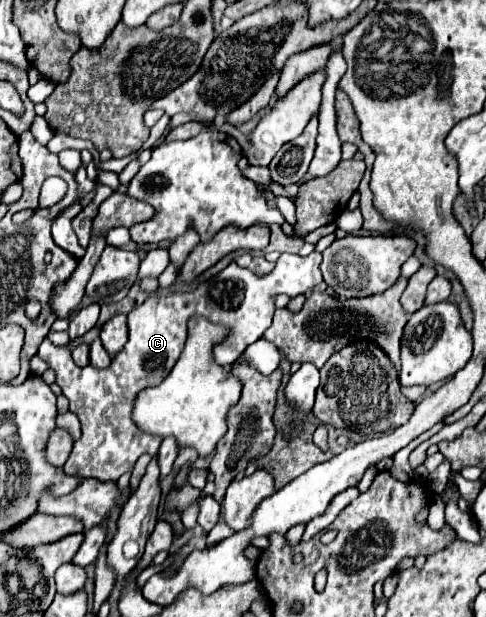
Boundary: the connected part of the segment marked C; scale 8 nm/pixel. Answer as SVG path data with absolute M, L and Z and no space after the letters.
M312 252L310 256L282 254L270 274L256 276L232 262L216 276L216 280L208 280L192 292L164 298L150 296L142 306L136 306L128 314L128 342L106 370L98 370L90 364L80 368L74 364L66 346L58 348L48 338L44 338L38 348L38 356L56 372L56 384L70 400L70 412L74 412L82 422L82 436L74 442L72 454L64 464L64 472L82 478L96 478L102 482L116 482L122 474L132 472L134 462L142 454L156 456L160 440L132 424L132 402L140 388L156 386L168 376L188 338L188 318L198 314L228 328L226 338L214 344L212 356L220 366L230 366L244 352L244 348L262 338L262 332L270 326L274 314L274 294L286 294L294 298L324 282L320 264L320 252Z

